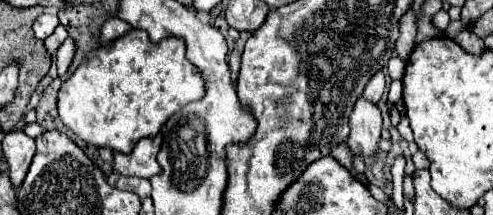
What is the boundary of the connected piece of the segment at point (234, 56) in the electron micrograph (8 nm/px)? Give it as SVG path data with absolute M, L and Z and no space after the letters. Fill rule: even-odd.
M241 32L241 38L235 42L235 48L233 48L231 56L229 56L229 68L231 68L231 76L233 76L233 78L237 78L237 74L239 74L241 52L243 52L243 46L245 46L247 38L249 38L249 32Z

